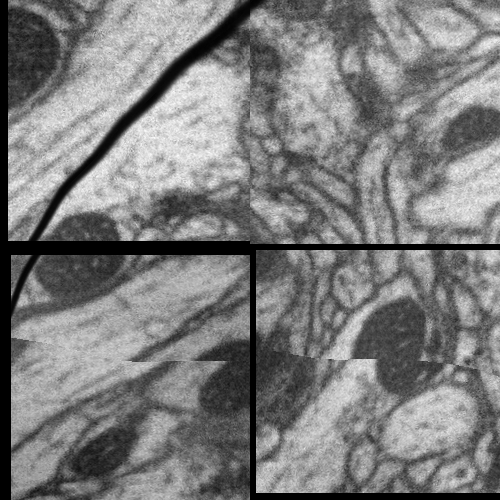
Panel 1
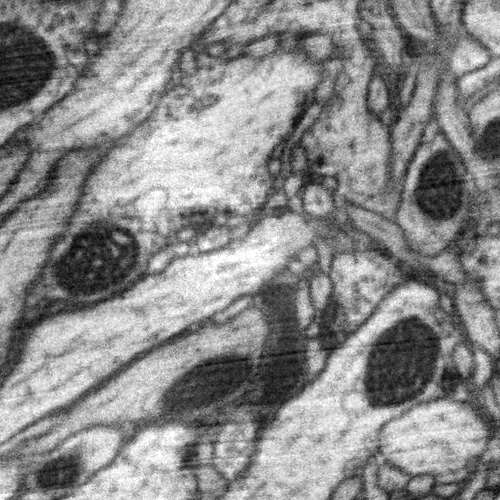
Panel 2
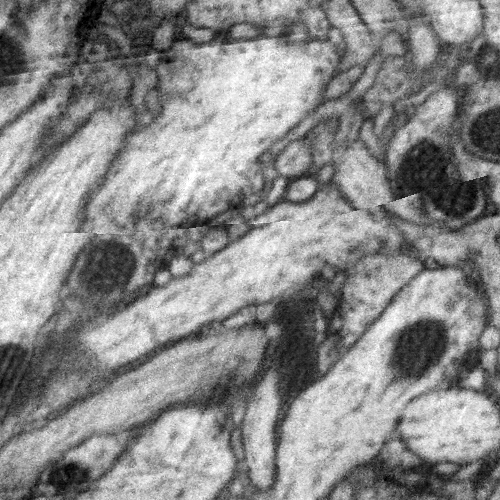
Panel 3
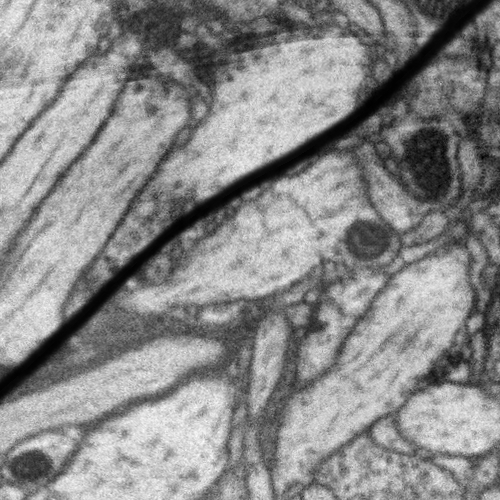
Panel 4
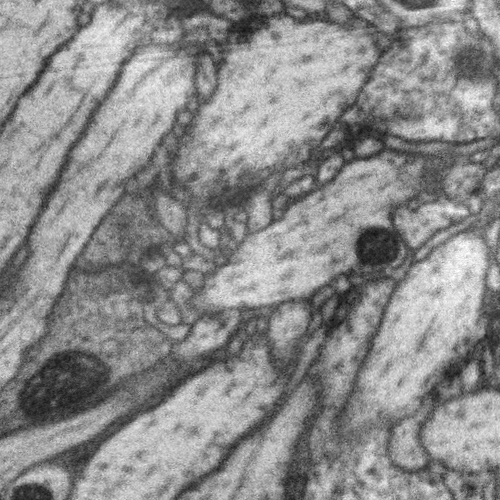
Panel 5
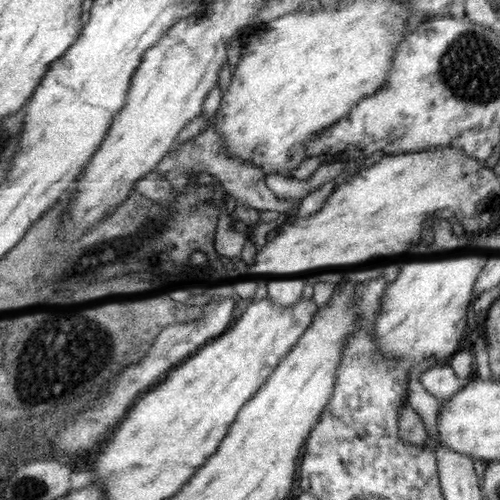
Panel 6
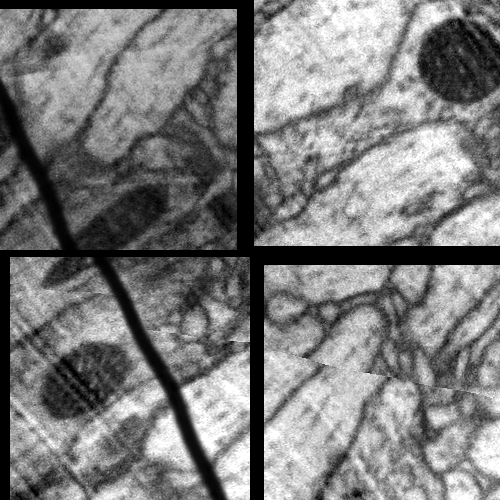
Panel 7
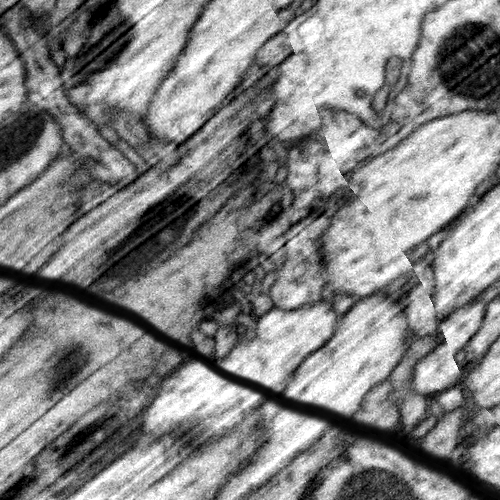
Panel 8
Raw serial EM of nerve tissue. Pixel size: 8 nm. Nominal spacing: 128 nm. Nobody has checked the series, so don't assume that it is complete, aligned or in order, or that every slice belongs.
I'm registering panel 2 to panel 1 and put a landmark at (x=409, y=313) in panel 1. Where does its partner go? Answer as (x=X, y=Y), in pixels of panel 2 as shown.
(x=416, y=337)

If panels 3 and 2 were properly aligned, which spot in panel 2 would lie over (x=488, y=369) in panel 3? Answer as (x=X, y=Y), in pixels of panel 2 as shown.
(x=478, y=379)

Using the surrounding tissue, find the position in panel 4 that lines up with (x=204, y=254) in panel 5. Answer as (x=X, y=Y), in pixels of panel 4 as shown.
(x=200, y=227)

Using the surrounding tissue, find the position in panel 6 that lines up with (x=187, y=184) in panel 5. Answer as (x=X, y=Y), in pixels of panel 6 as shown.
(x=192, y=190)

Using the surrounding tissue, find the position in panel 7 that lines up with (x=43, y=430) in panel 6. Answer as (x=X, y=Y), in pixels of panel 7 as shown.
(x=71, y=442)

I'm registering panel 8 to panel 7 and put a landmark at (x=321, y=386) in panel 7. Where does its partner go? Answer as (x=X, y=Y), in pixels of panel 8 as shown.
(x=298, y=390)

